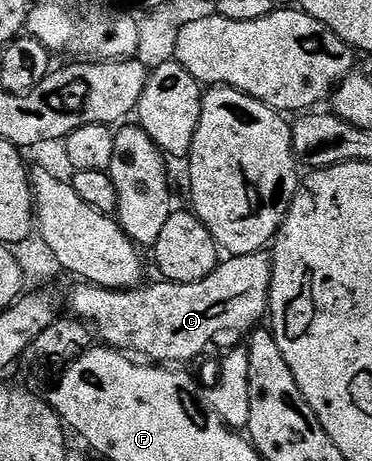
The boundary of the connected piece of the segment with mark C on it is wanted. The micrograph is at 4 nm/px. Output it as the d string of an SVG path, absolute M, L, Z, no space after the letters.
M267 251L221 259L216 268L206 278L189 284L159 282L139 288L98 288L87 282L77 283L72 292L72 312L75 319L84 321L94 329L109 348L127 350L140 358L159 362L164 366L184 366L187 360L200 356L208 348L215 336L228 332L231 328L244 328L247 324L256 326L269 315L268 299L272 285L272 258Z

